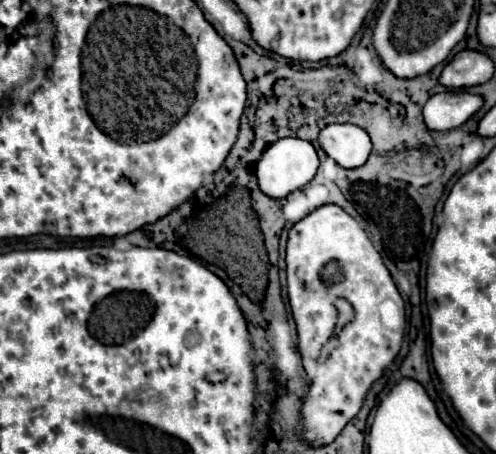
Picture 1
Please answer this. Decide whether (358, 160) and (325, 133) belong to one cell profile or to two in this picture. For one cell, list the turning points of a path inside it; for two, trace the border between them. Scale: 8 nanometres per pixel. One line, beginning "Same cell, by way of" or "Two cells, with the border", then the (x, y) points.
Same cell, by way of (337, 135)

